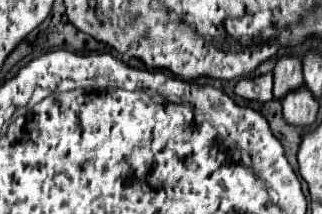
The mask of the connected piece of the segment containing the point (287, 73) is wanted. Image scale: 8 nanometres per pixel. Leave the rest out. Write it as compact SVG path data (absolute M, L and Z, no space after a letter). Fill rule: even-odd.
M282 56L274 66L274 98L286 96L304 84L300 56Z

